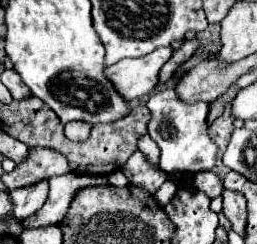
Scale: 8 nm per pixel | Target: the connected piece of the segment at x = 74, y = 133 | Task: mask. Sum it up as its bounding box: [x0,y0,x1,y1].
[65,121,91,141]

